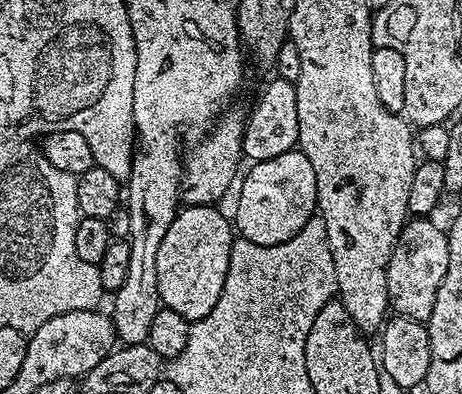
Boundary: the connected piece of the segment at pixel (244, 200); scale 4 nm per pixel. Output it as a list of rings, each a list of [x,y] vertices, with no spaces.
[[[293,149],[286,154],[279,154],[276,158],[256,161],[250,165],[251,170],[242,177],[237,198],[237,208],[233,213],[233,225],[236,233],[249,242],[256,245],[271,246],[281,245],[289,241],[307,224],[310,218],[316,213],[318,183],[315,177],[315,170],[311,162],[300,149]]]

